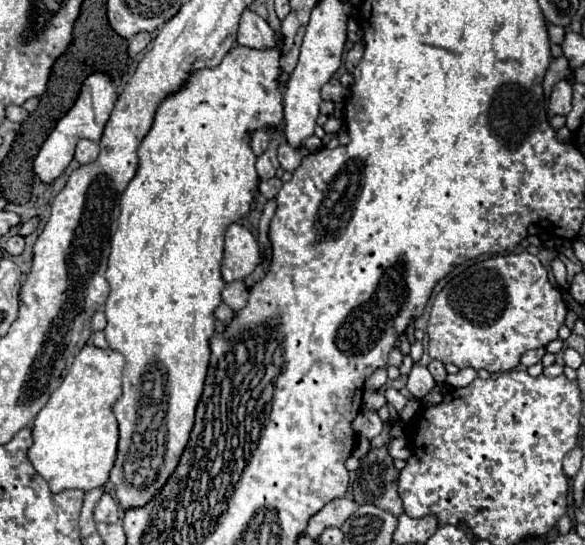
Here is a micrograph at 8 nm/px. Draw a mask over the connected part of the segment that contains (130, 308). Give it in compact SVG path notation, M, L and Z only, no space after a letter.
M280 37L278 45L274 49L248 49L242 45L234 45L230 53L224 57L224 61L214 67L214 69L200 69L190 75L190 79L184 83L184 87L164 99L156 111L156 123L152 125L150 133L144 137L144 141L138 147L138 171L134 179L128 183L126 191L122 193L120 201L120 219L118 219L118 231L112 237L112 253L108 261L108 271L106 279L110 283L110 295L106 301L106 341L110 349L122 353L126 357L126 367L122 375L122 397L112 405L112 413L118 419L120 425L120 439L118 439L118 455L116 463L110 471L110 483L116 487L116 497L120 507L126 509L136 509L146 505L162 485L170 479L170 473L174 473L178 465L178 457L182 455L182 449L186 447L190 439L190 429L194 427L194 409L198 407L198 397L202 395L204 389L204 379L208 373L208 363L210 363L210 337L214 335L214 309L222 303L222 289L224 281L220 275L220 263L222 263L222 251L224 251L224 233L228 225L240 221L248 211L254 201L254 193L258 187L258 175L254 169L256 155L250 149L250 133L264 127L274 127L282 125L282 85L276 81L280 75Z

